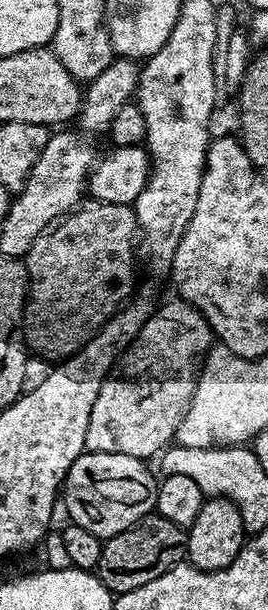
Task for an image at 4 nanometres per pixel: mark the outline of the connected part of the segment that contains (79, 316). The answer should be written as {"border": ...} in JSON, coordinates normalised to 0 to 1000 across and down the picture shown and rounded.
{"border":[[[321,328],[291,334],[269,349],[243,351],[224,362],[209,364],[179,379],[153,384],[146,392],[108,407],[86,423],[93,452],[101,456],[101,485],[93,489],[93,516],[86,521],[86,552],[104,570],[123,572],[153,585],[213,585],[198,589],[239,589],[269,585],[276,579],[328,562],[343,552],[399,530],[399,523],[422,518],[470,493],[485,492],[496,474],[496,408],[504,415],[504,384],[515,380],[507,348],[478,336],[433,336],[429,333],[384,333],[381,330]]]}

